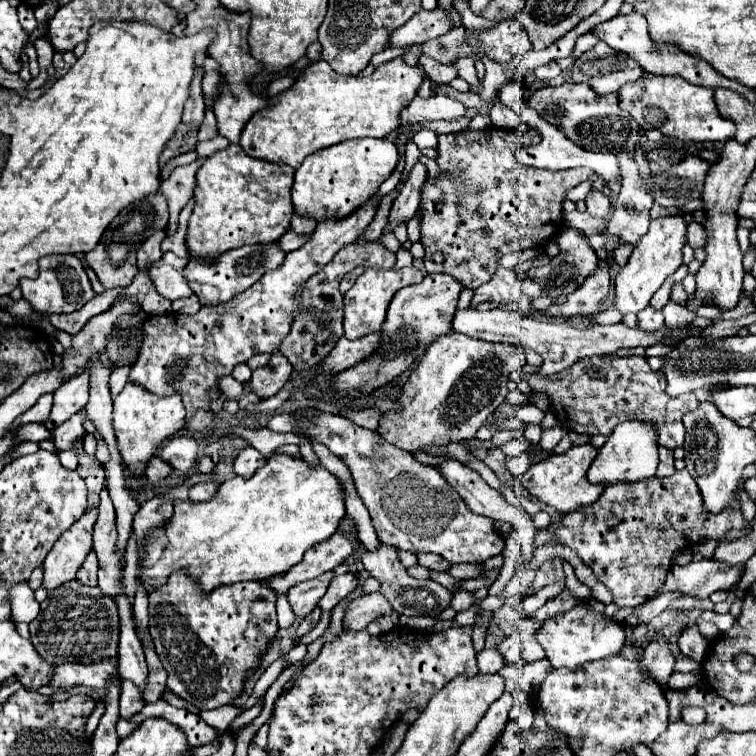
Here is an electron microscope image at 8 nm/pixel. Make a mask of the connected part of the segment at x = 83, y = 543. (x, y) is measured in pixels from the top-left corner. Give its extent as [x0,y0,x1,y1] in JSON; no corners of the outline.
[42,509,98,591]

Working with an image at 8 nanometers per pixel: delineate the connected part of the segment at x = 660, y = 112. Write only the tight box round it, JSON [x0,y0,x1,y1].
[620,73,734,141]

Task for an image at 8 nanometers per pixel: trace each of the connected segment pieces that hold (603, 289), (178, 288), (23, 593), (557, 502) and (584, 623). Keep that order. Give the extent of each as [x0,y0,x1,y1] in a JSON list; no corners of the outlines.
[[548,265,610,321],[148,253,192,301],[10,583,40,623],[520,443,602,513],[536,605,626,669]]

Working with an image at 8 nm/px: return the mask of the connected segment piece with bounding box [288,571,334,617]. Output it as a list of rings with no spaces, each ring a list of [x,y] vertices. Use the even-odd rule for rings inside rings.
[[[332,571],[316,577],[316,579],[310,579],[310,581],[302,581],[298,585],[294,585],[290,591],[288,591],[288,603],[294,611],[294,615],[298,617],[306,617],[320,601],[320,597],[326,593],[328,589],[328,583],[332,579]]]

